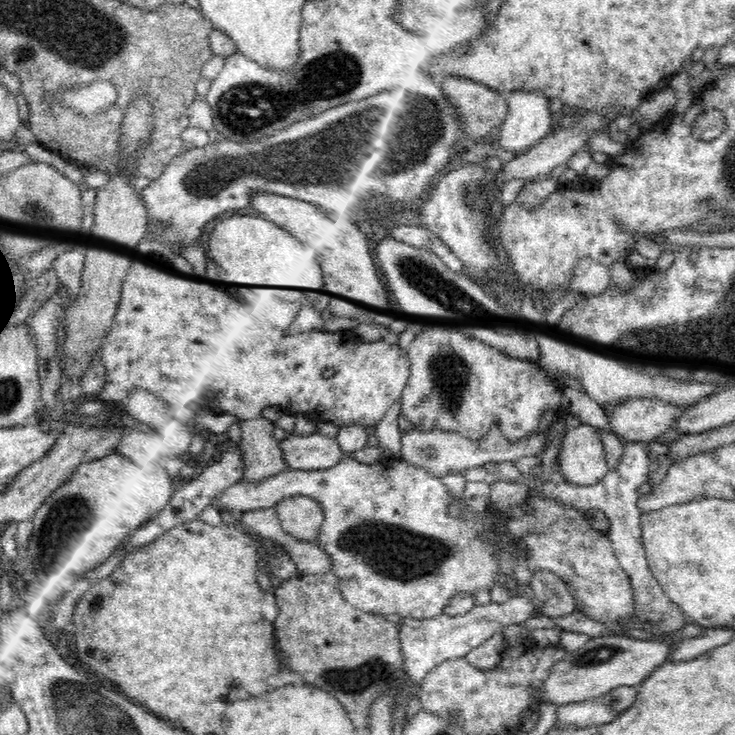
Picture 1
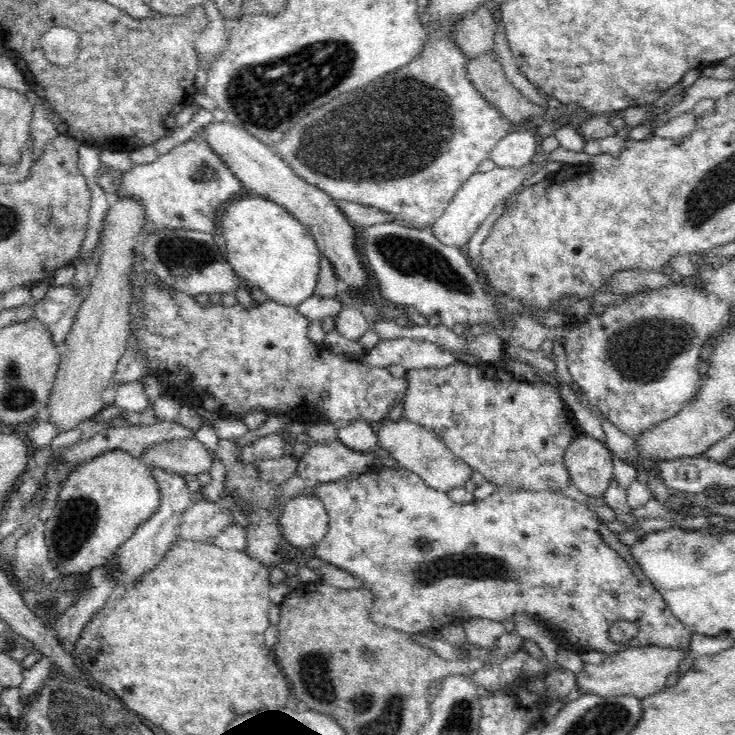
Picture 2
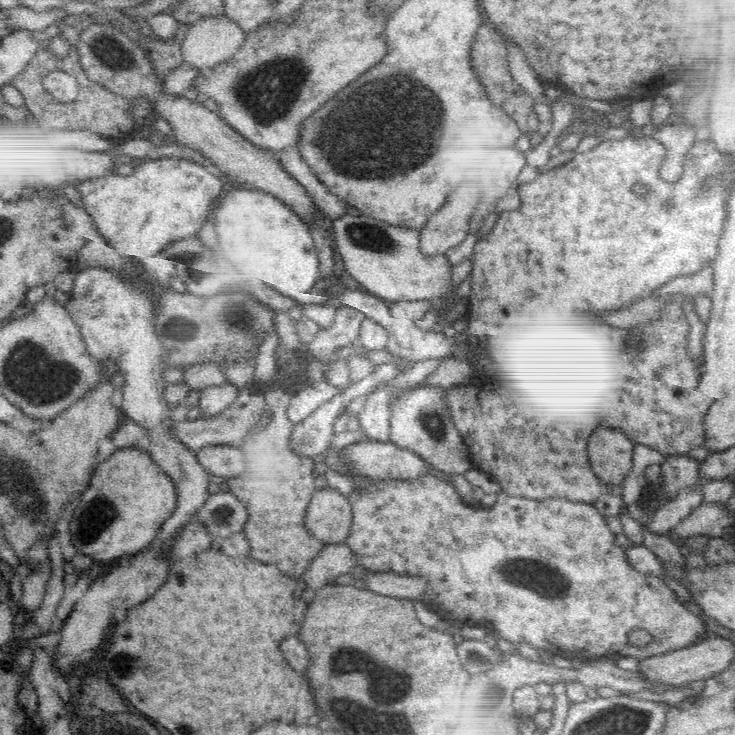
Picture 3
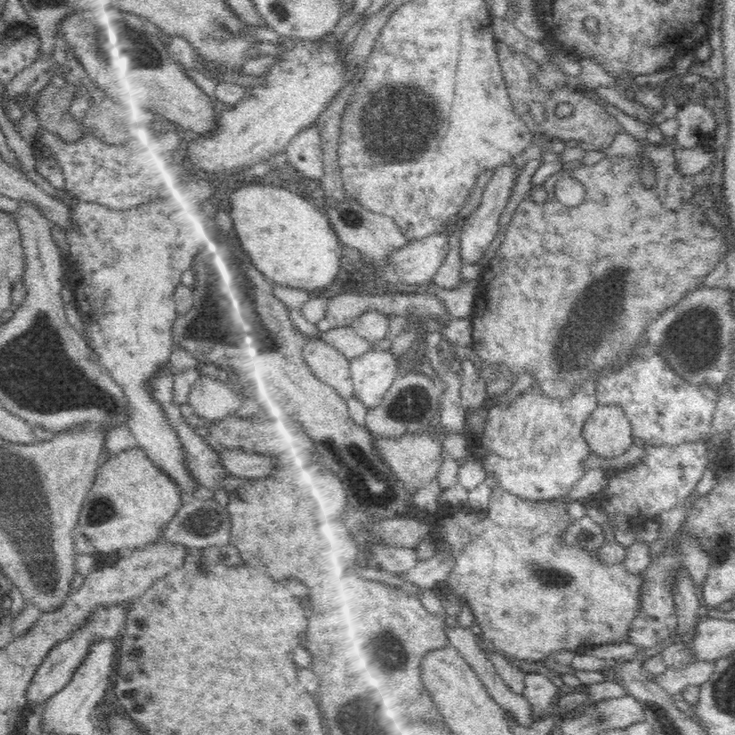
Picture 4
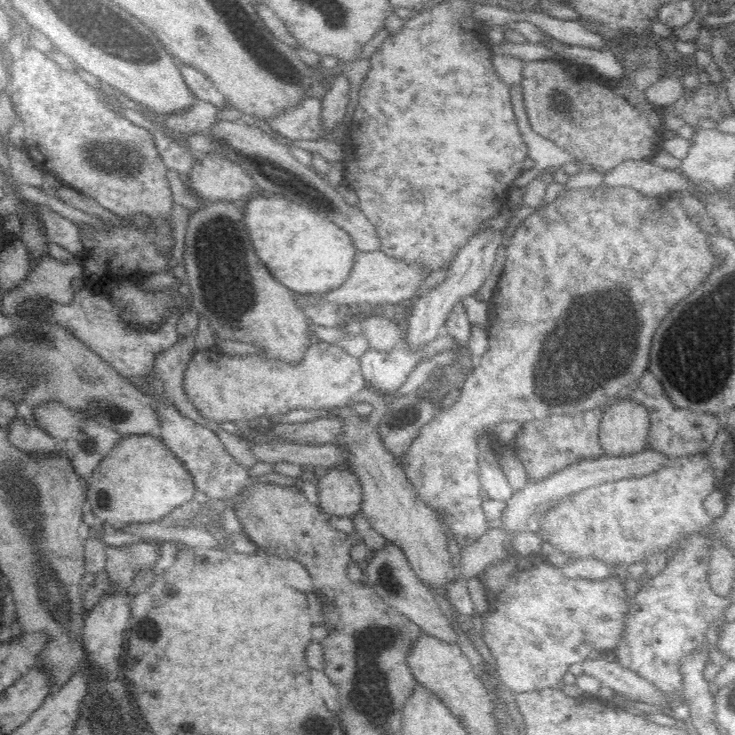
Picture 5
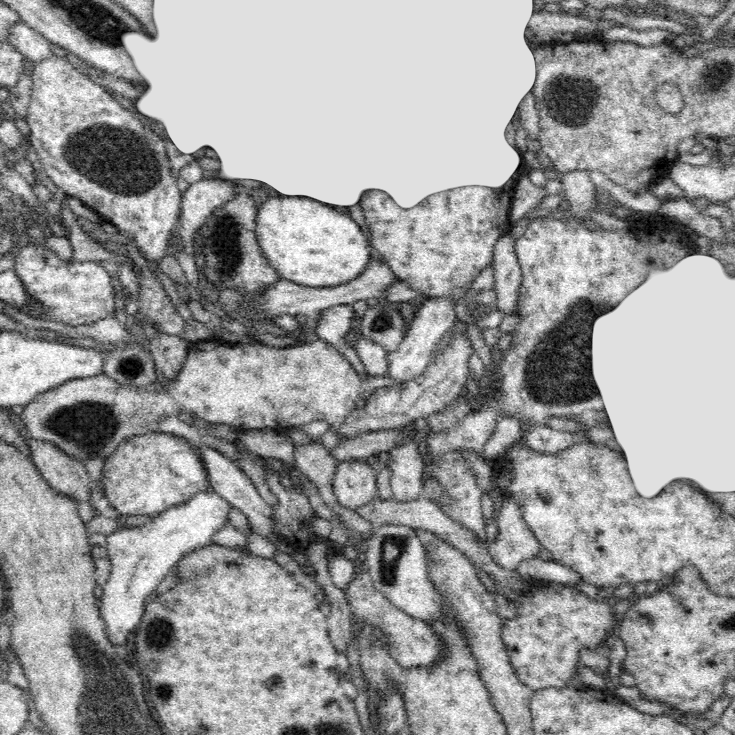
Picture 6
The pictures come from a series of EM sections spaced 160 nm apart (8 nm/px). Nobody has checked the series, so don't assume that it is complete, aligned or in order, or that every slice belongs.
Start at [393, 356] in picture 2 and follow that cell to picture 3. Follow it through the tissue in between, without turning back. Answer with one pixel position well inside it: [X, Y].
[312, 438]

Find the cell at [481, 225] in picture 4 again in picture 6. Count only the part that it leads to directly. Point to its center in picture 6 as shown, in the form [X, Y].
[435, 318]

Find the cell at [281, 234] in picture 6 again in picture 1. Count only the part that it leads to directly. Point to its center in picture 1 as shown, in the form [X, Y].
[264, 265]

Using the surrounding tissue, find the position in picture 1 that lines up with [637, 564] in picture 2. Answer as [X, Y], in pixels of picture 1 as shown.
[643, 548]

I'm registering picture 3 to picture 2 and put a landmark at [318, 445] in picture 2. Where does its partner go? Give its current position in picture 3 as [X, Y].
[329, 448]

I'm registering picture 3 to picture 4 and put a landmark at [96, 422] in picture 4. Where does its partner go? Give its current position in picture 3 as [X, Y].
[104, 417]

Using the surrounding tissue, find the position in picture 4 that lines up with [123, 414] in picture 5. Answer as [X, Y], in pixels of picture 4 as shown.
[126, 422]

